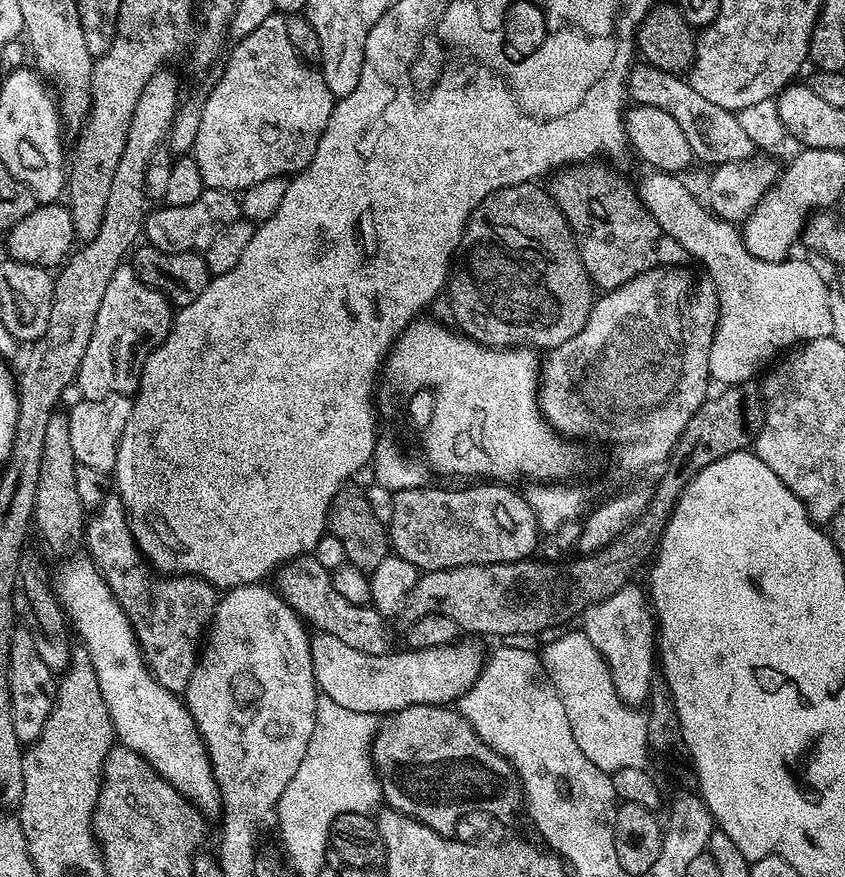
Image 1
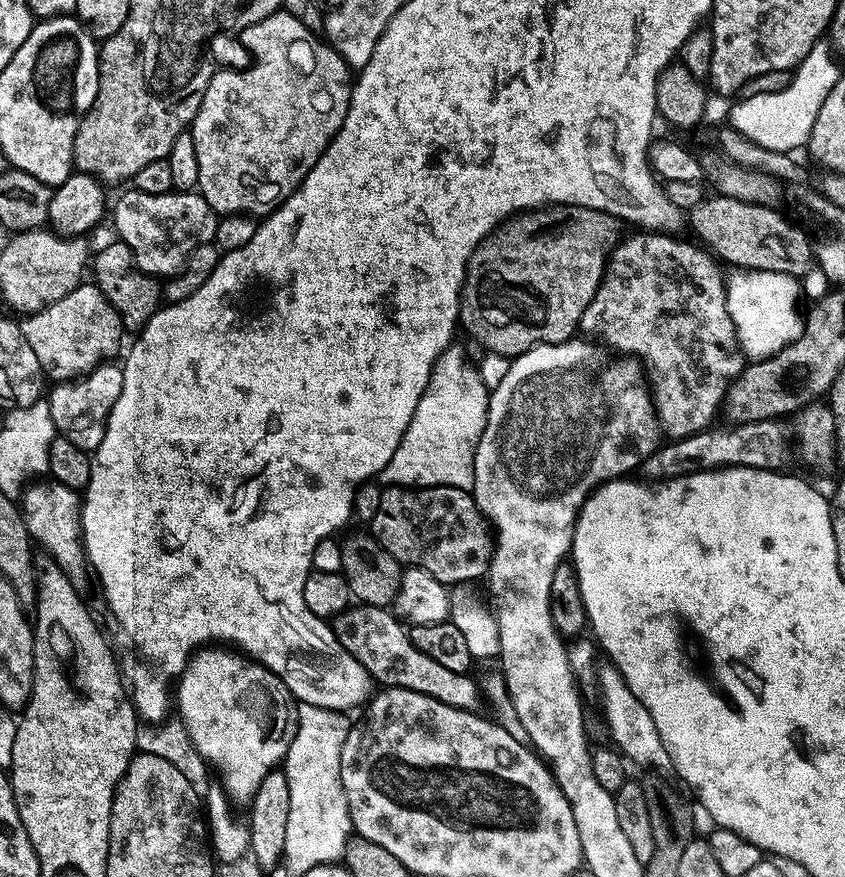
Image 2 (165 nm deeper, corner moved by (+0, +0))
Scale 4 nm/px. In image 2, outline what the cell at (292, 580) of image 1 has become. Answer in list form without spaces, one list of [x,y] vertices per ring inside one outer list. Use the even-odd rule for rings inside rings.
[[[357,603],[338,613],[331,625],[338,642],[342,642],[344,649],[358,658],[358,662],[362,662],[377,685],[414,690],[455,708],[472,710],[482,700],[481,689],[471,680],[468,672],[446,670],[446,666],[434,662],[434,658],[426,658],[426,654],[414,646],[408,636],[408,628],[387,607]]]

